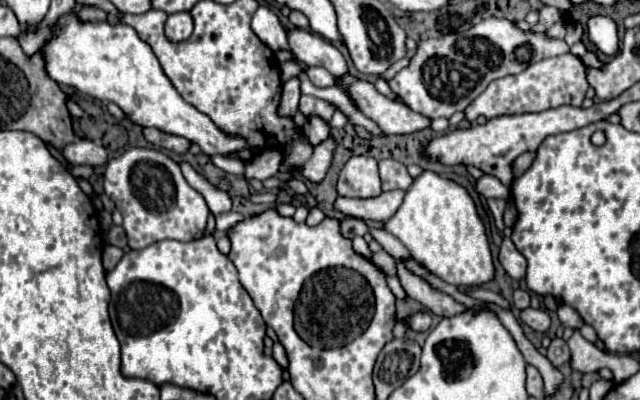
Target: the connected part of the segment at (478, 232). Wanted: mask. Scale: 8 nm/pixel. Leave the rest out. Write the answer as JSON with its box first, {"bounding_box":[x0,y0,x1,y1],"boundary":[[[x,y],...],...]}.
{"bounding_box":[386,171,494,287],"boundary":[[[422,171],[414,179],[400,209],[386,223],[386,231],[396,235],[418,263],[450,285],[474,287],[494,277],[486,227],[476,211],[474,199],[462,185],[434,171]]]}

